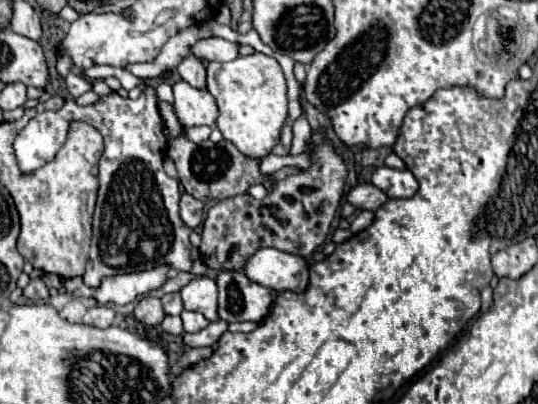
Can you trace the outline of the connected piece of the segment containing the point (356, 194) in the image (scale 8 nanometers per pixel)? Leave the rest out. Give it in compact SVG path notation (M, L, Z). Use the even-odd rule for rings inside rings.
M362 183L358 187L354 187L348 193L348 201L358 207L358 209L368 209L368 211L376 211L380 205L384 205L388 201L388 195L384 195L384 191L380 191L376 185L372 183Z

